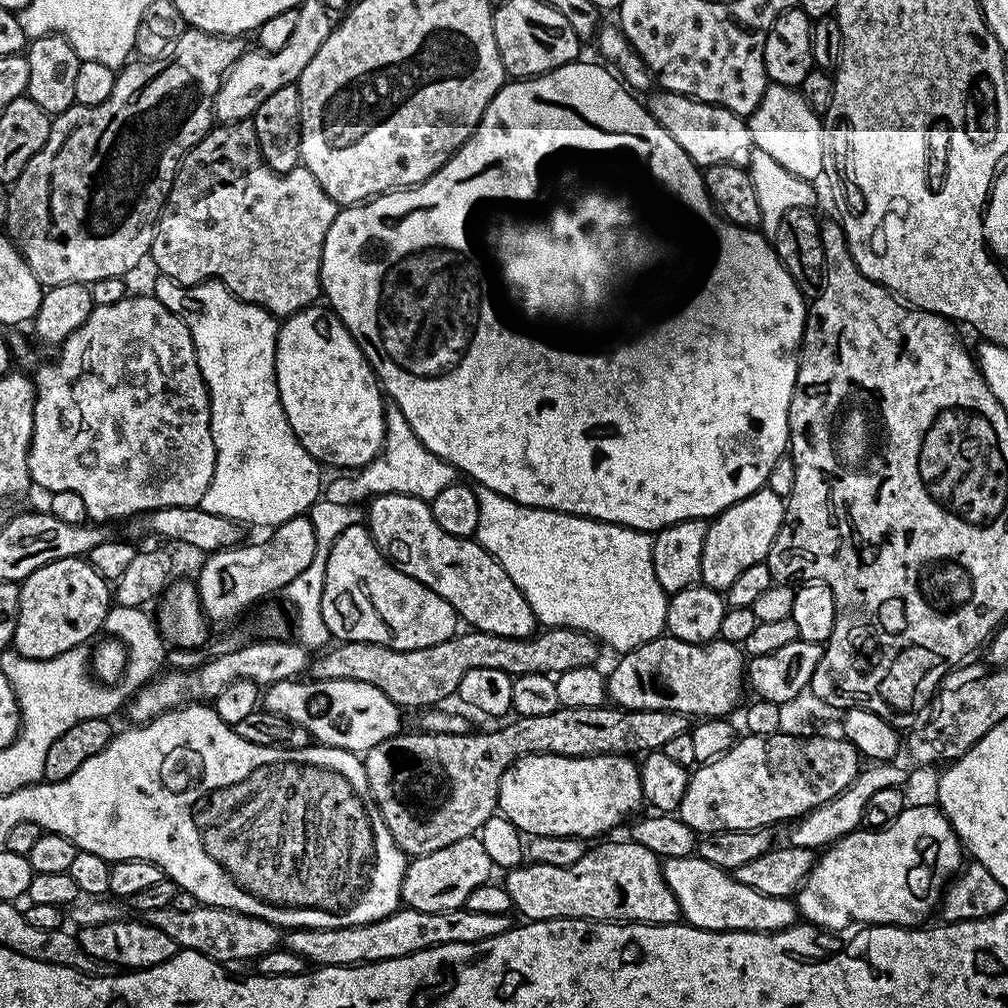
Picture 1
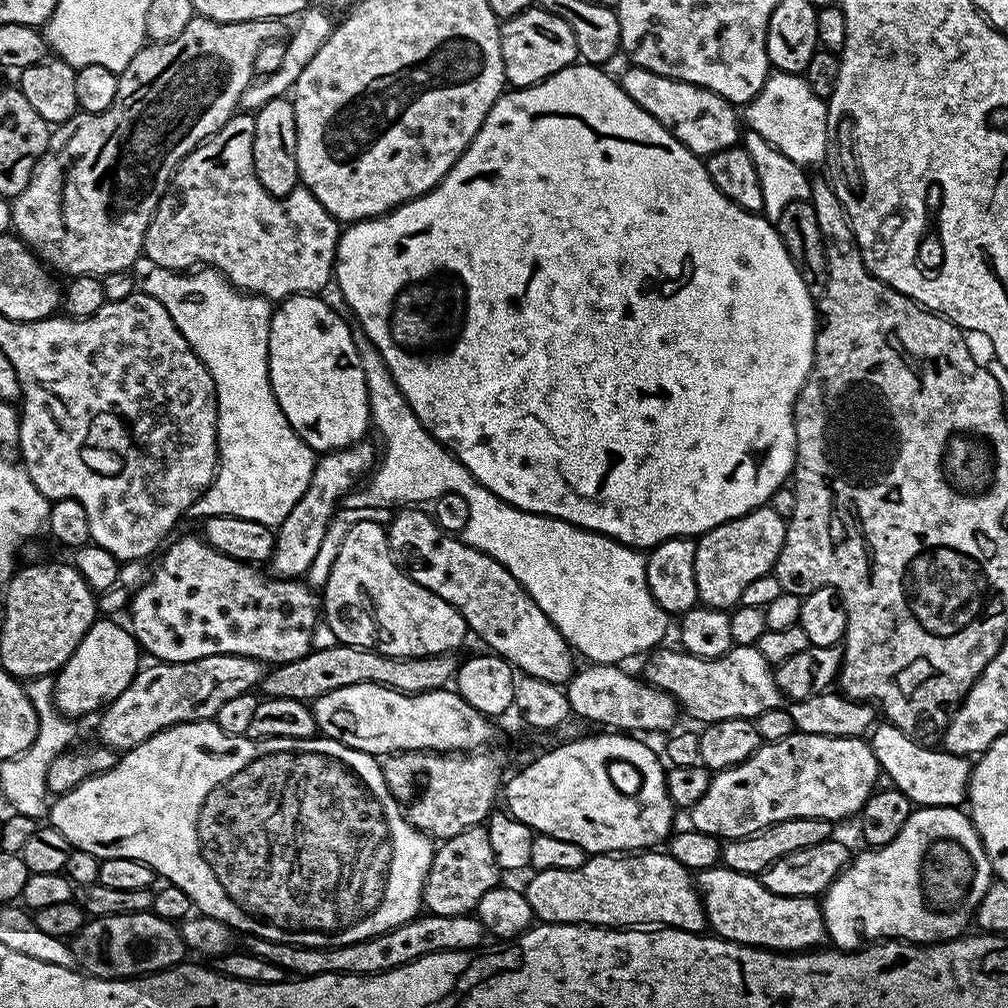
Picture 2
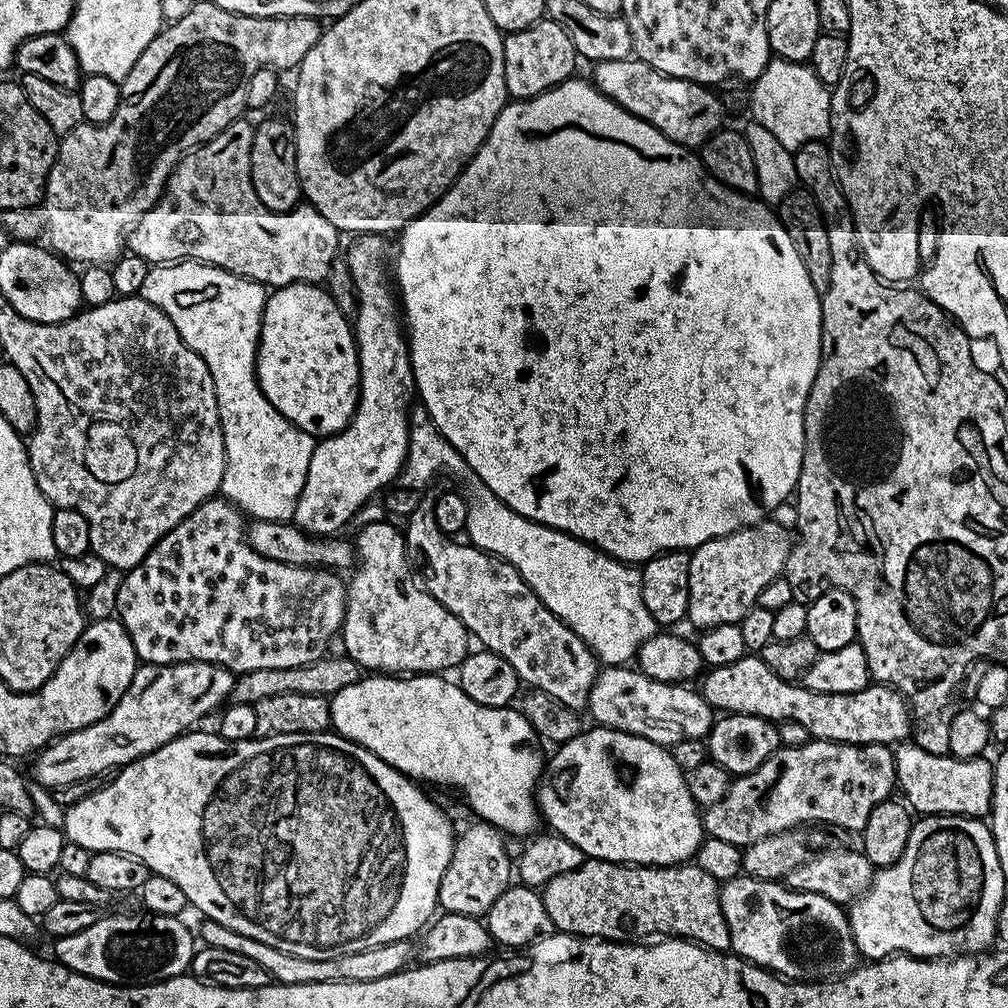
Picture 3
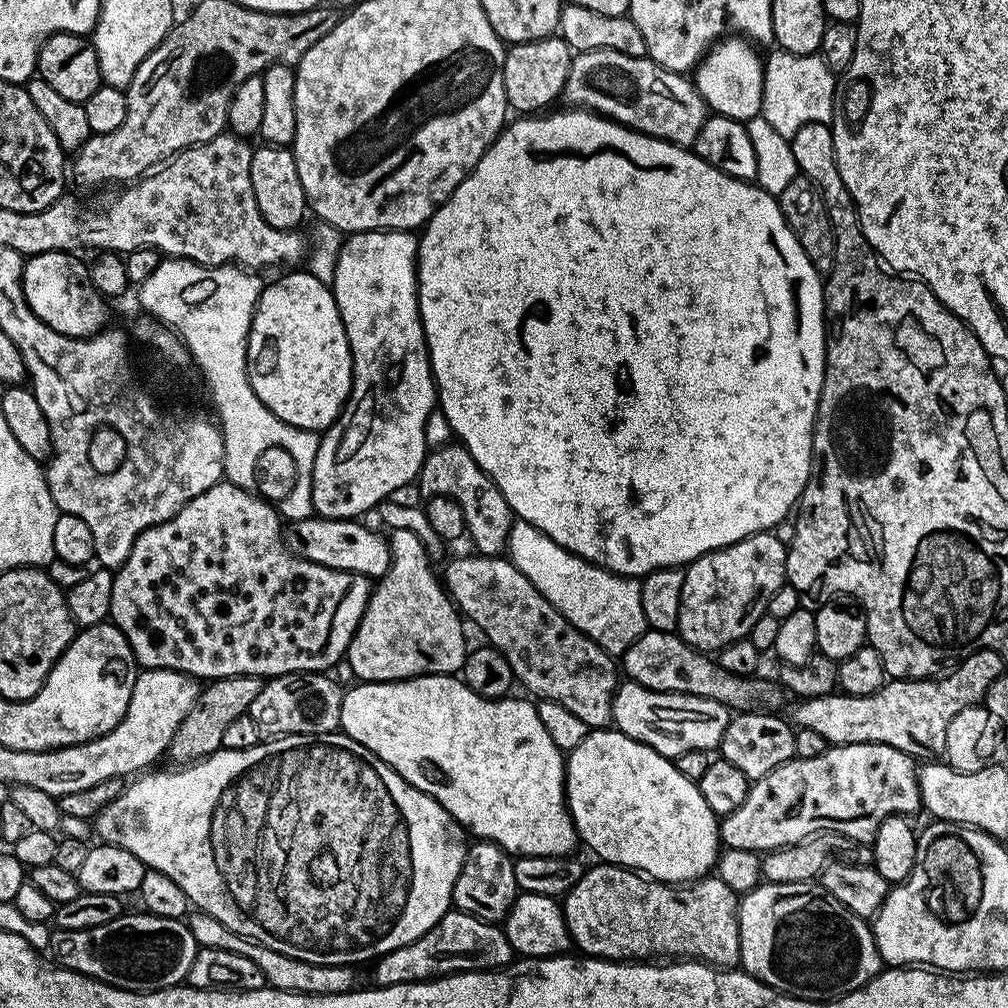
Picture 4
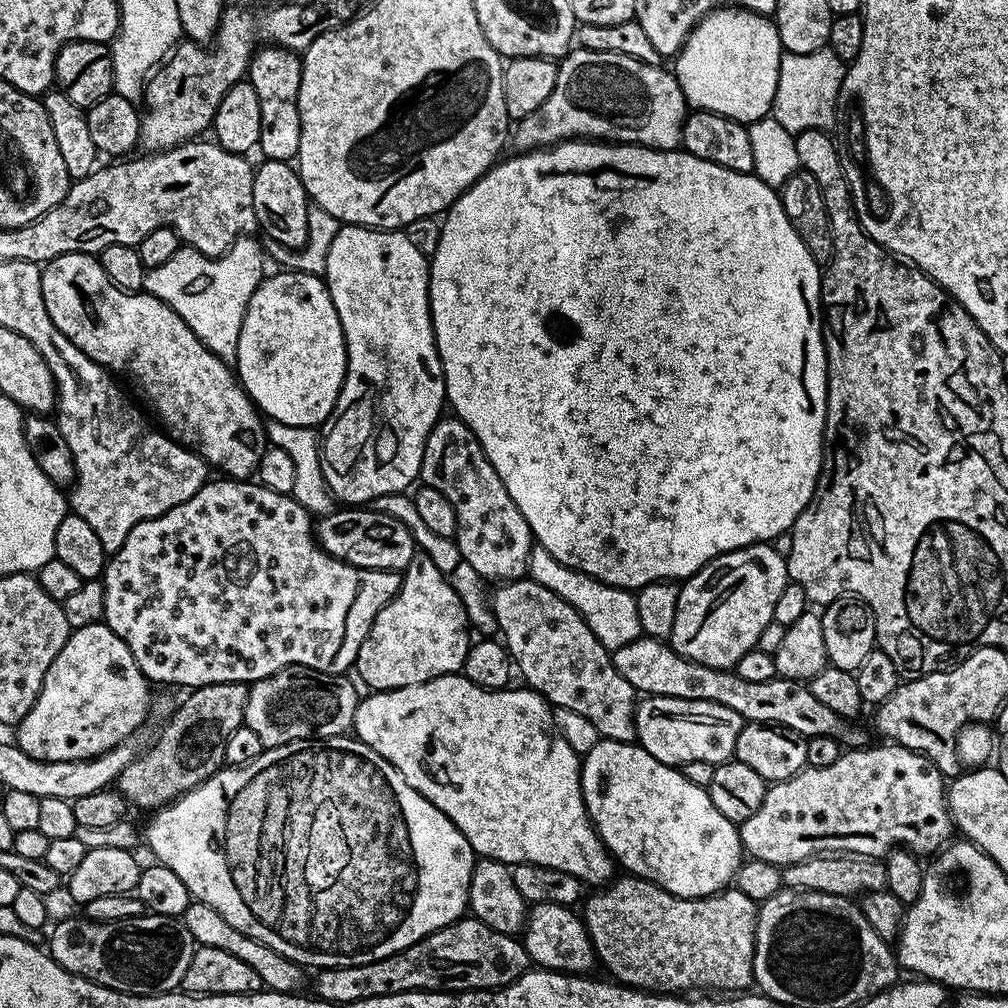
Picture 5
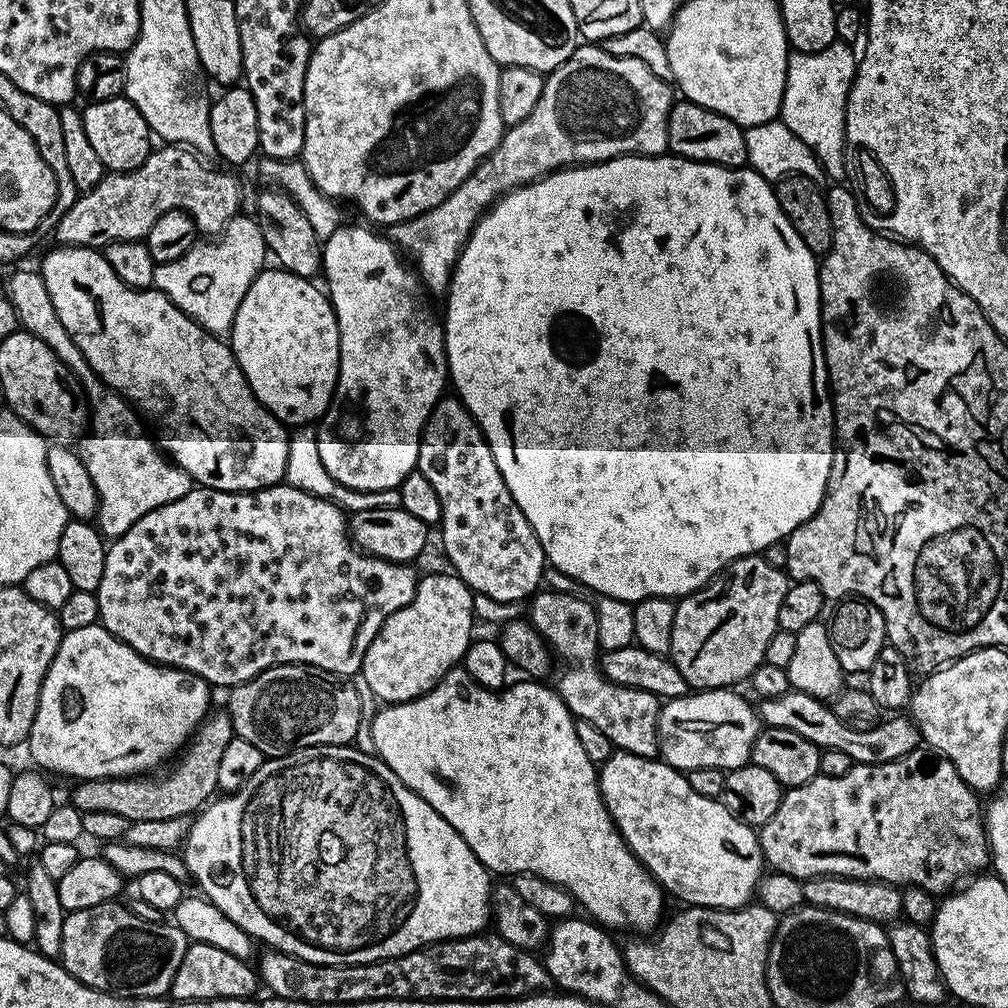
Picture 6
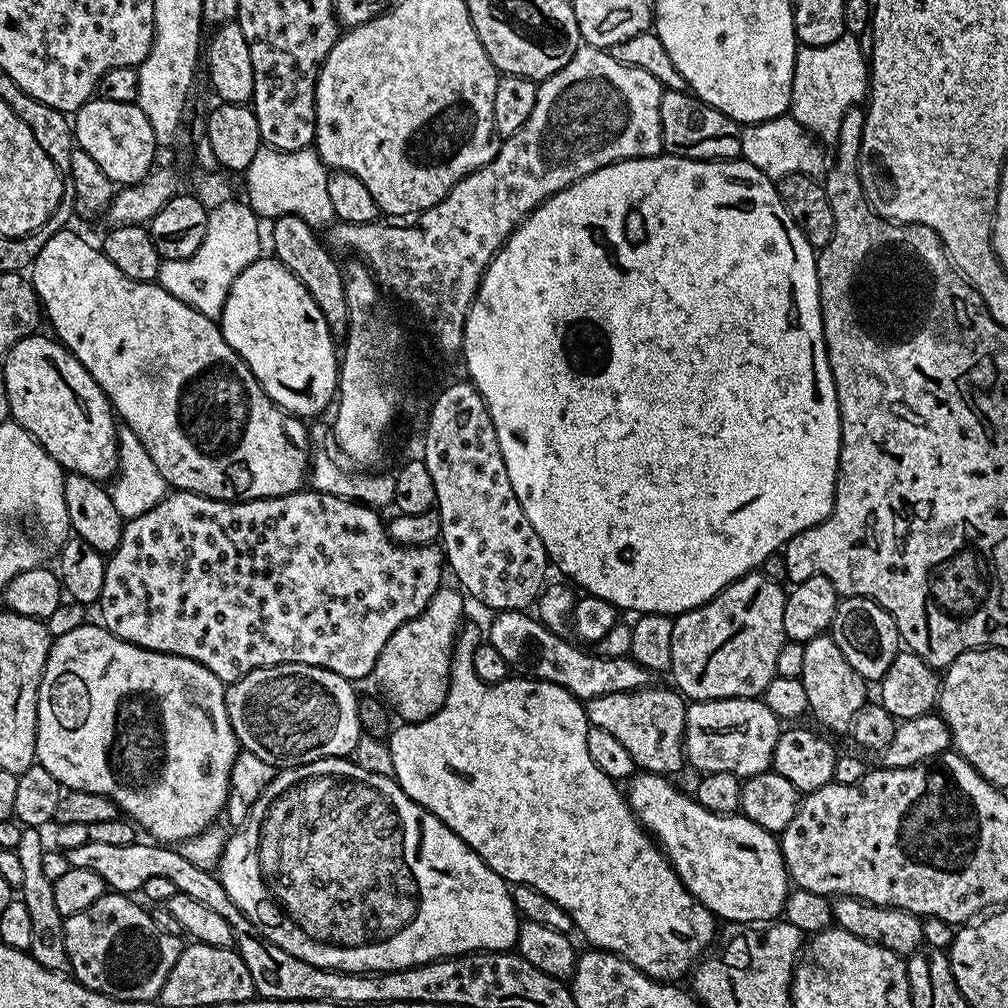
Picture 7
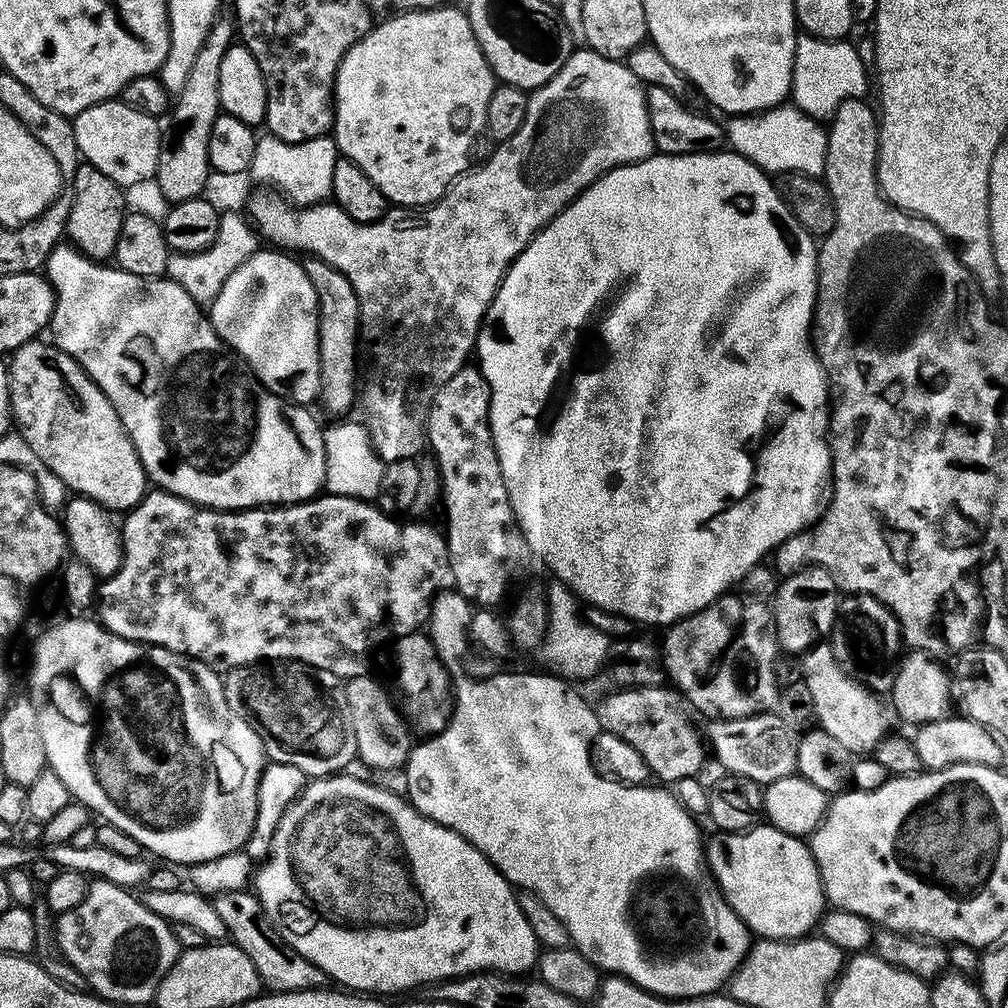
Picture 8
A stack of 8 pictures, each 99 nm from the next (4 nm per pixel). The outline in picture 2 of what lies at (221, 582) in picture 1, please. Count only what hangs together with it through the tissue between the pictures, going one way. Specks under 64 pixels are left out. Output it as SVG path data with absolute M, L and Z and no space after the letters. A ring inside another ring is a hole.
M368 443L352 444L348 448L321 455L317 459L310 486L306 486L306 494L298 498L298 506L294 506L294 510L290 510L290 514L286 514L286 518L275 529L276 548L273 550L270 568L273 568L271 571L277 577L300 578L307 573L314 557L318 555L318 546L322 546L322 538L326 538L326 530L344 495L351 492L358 482L371 473L378 459L377 445L375 448Z

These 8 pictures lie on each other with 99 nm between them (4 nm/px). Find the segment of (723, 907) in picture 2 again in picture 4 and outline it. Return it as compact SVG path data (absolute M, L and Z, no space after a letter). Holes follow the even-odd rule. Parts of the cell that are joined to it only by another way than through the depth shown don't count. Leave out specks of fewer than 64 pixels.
M757 883L756 887L749 888L747 892L739 897L736 913L738 914L738 926L740 927L739 967L754 978L761 980L766 986L773 988L776 992L787 992L788 995L796 996L799 1000L837 1000L839 996L845 996L862 986L866 986L866 982L870 982L882 971L882 961L878 954L878 946L876 945L876 939L872 933L869 921L863 916L854 914L846 906L842 906L842 902L838 902L838 898L834 898L834 894L830 894L825 888L820 887L819 883Z

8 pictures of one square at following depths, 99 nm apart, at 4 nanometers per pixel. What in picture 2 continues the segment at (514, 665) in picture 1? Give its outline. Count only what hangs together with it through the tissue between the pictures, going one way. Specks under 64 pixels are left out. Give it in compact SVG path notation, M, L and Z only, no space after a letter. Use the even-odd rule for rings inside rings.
M338 642L329 648L313 648L302 658L294 658L294 662L269 667L258 688L270 700L294 698L305 702L315 702L330 694L330 690L359 684L381 684L399 692L422 694L448 688L453 683L457 667L457 657L450 652L437 656L387 656Z

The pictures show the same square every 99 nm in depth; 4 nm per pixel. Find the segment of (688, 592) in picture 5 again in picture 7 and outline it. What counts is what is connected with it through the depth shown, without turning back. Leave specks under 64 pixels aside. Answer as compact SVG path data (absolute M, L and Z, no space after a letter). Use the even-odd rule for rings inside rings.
M762 571L748 572L735 580L700 608L681 612L672 621L671 683L681 696L692 702L702 700L750 700L763 697L766 686L777 676L776 663L786 637L784 635L784 598L786 592Z

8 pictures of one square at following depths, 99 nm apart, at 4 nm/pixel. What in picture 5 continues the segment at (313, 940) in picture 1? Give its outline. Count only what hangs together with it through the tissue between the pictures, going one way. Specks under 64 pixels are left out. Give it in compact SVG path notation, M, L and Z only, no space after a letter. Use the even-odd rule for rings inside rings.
M193 900L189 904L187 910L184 911L182 923L186 930L190 930L193 940L199 947L214 946L218 950L226 950L230 954L234 954L234 958L242 958L242 962L246 962L246 966L254 966L254 970L258 970L258 978L262 978L265 989L293 994L299 993L303 989L300 987L304 984L305 969L301 965L270 950L270 946L234 930L234 926L230 926L230 922L226 922L226 918L222 918L222 914L218 914L218 910L206 906L200 900Z

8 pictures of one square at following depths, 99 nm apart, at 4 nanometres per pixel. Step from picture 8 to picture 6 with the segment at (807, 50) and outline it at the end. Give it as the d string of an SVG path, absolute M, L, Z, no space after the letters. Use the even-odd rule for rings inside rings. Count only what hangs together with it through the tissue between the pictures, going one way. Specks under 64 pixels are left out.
M837 42L826 46L826 50L817 52L792 52L788 58L788 69L786 70L786 86L782 94L780 103L779 119L820 160L820 163L826 173L827 179L832 182L840 182L845 179L844 171L844 127L846 126L846 102L850 94L850 86L856 77L856 65L858 63L857 53L853 45L843 42Z

